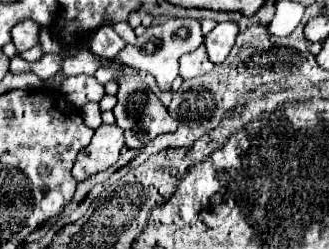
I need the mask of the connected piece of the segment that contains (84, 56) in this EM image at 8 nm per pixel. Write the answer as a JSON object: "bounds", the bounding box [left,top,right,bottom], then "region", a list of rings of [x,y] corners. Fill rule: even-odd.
{"bounds":[61,47,101,77],"region":[[[79,47],[71,57],[67,57],[63,61],[61,67],[61,75],[63,77],[71,77],[71,75],[95,75],[95,71],[101,67],[99,57],[89,49],[89,47]]]}

